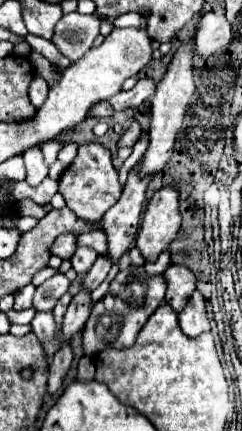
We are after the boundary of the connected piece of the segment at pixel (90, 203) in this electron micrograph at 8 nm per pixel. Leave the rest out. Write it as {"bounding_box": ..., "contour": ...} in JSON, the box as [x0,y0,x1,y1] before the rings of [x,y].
{"bounding_box":[58,144,122,222],"contour":[[[88,144],[78,148],[78,156],[76,160],[68,166],[68,170],[64,170],[64,174],[58,180],[60,184],[60,194],[66,200],[66,206],[82,220],[86,222],[98,222],[108,208],[112,208],[120,194],[122,194],[122,186],[118,182],[118,172],[112,166],[112,156],[110,152],[100,146],[100,144]]]}

